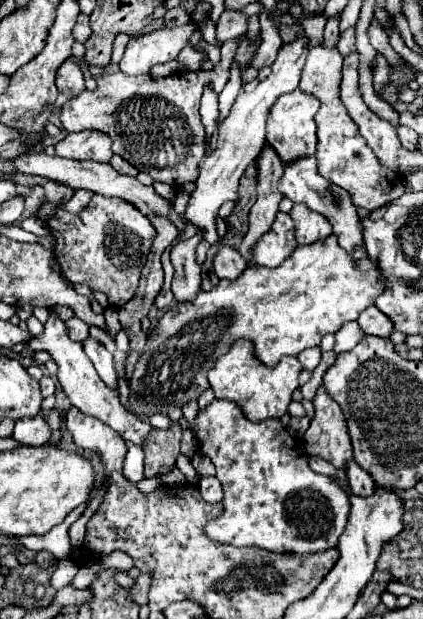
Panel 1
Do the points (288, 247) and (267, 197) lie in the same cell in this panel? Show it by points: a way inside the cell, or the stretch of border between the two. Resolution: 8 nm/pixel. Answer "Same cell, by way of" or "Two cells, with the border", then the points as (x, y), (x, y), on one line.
Two cells, with the border (252, 263), (254, 246), (257, 244), (257, 241), (262, 239), (262, 236), (267, 235), (271, 230), (271, 225), (275, 222), (276, 214), (279, 212)

